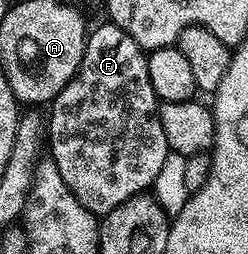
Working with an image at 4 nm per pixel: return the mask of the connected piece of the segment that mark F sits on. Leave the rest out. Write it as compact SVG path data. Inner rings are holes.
M112 23L104 24L99 26L94 33L92 30L86 36L85 50L83 51L82 62L79 63L78 71L67 82L66 86L59 91L57 97L52 100L51 108L53 110L49 113L49 121L47 117L47 133L49 129L48 156L55 163L55 167L59 167L59 175L63 175L63 183L67 183L71 195L75 195L75 199L79 199L79 203L83 203L83 207L87 207L87 211L91 211L94 215L110 213L112 209L119 207L119 203L131 199L137 193L146 192L156 182L159 171L163 171L163 163L171 152L167 143L167 135L163 135L163 127L159 123L159 115L157 114L159 102L155 91L151 87L151 75L147 75L149 58L146 50L141 49L139 43L135 43L135 39L131 39L131 35L127 35L127 31L123 31L119 26Z

